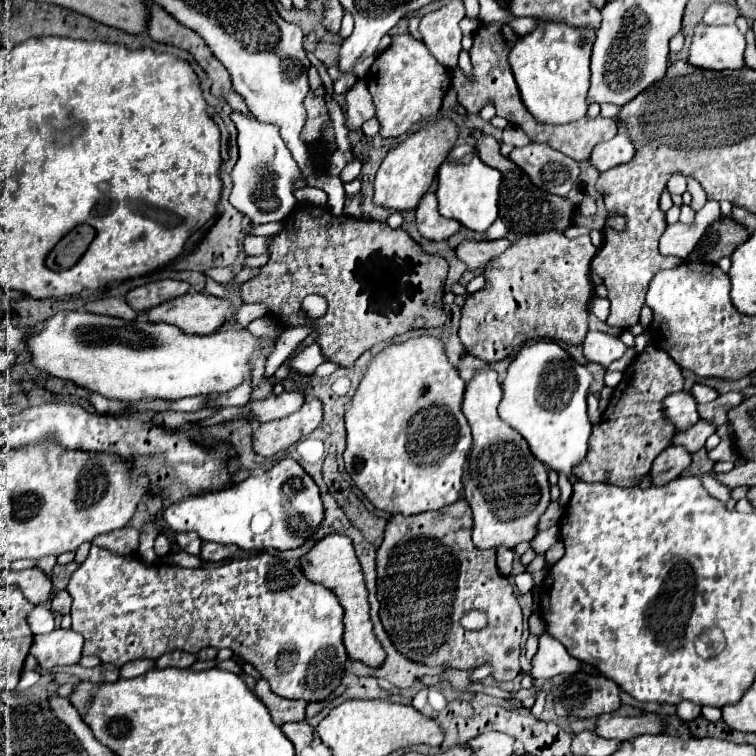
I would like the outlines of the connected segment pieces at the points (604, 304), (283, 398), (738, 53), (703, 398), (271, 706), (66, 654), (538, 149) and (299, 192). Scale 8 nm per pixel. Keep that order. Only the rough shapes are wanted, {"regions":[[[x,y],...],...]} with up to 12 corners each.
{"regions":[[[594,297],[590,313],[606,321],[610,303],[608,299]],[[302,389],[248,403],[260,423],[282,419],[304,405]],[[698,23],[688,63],[742,69],[746,39],[736,25]],[[696,383],[692,395],[698,403],[708,403],[718,397],[718,391]],[[264,679],[254,695],[278,727],[304,719],[306,703],[274,695]],[[66,629],[34,637],[30,653],[42,669],[74,665],[82,635]],[[544,143],[508,157],[536,187],[568,195],[580,173],[574,159]],[[314,187],[296,189],[298,203],[326,205],[326,193]]]}

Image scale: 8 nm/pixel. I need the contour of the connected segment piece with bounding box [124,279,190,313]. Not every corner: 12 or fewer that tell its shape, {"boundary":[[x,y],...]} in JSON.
{"boundary":[[152,281],[124,299],[144,313],[190,291],[186,281]]}

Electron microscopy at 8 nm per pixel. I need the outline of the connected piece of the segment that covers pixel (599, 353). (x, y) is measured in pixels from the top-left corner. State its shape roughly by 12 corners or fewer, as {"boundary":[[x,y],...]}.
{"boundary":[[588,331],[584,357],[602,367],[622,359],[620,337]]}

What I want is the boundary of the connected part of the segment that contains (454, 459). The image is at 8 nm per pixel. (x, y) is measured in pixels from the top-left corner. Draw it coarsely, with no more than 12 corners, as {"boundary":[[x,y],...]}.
{"boundary":[[436,337],[374,357],[344,463],[376,509],[462,497],[466,385]]}

